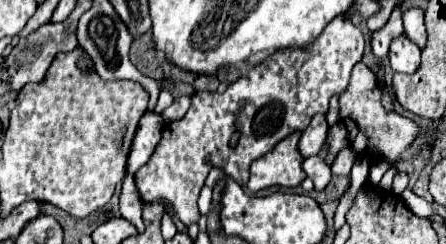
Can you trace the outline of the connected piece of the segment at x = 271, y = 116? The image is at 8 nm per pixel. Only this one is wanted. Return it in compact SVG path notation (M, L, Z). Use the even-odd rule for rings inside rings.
M337 16L331 24L323 30L321 40L313 48L305 52L275 52L261 64L257 64L247 76L235 80L223 94L217 92L195 92L191 100L191 108L185 112L181 120L169 122L163 128L161 140L151 154L149 162L135 174L137 190L145 202L157 202L167 206L175 212L175 218L181 224L189 226L199 220L197 198L203 188L205 178L209 176L211 168L221 168L237 180L237 184L247 186L249 180L249 166L253 160L269 154L285 136L293 134L295 130L305 130L315 114L325 114L329 108L331 96L341 96L351 78L351 70L363 58L363 34L361 30L347 20L345 16ZM239 134L235 146L231 146L231 136Z

